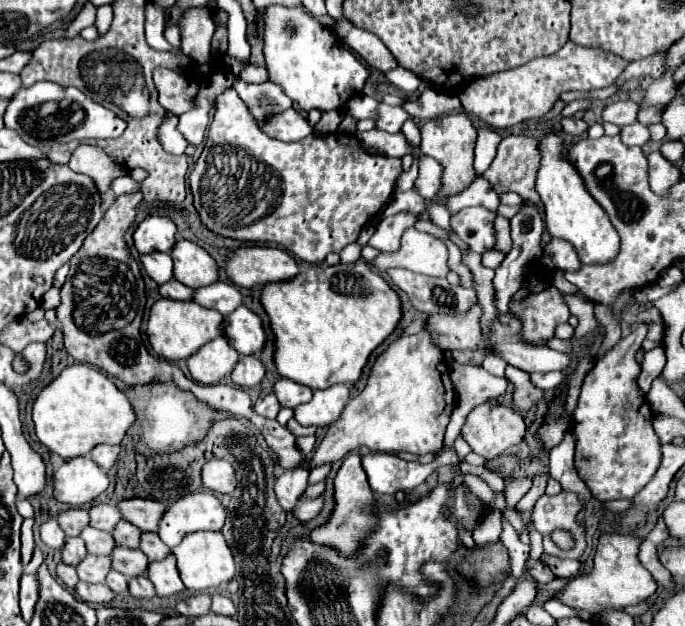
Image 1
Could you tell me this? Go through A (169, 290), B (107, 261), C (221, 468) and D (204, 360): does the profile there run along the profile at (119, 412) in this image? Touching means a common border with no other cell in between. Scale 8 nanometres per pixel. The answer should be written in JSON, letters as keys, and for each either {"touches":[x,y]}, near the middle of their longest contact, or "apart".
{"A":"apart","B":{"touches":[95,367]},"C":"apart","D":"apart"}

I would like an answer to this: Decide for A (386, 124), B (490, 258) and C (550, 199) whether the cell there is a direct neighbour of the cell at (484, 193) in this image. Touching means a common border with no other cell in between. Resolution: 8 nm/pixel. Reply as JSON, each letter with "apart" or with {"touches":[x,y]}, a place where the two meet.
{"A":"apart","B":"apart","C":"apart"}

